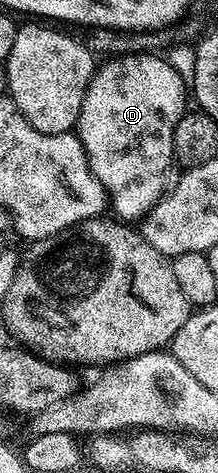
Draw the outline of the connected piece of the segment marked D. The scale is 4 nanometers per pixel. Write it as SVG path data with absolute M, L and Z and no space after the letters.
M124 54L121 58L112 58L95 67L74 130L88 157L92 174L103 186L107 201L121 214L117 214L121 219L143 220L169 189L172 170L174 171L174 128L186 113L184 101L187 98L189 101L186 83L167 57L159 58L156 54Z

